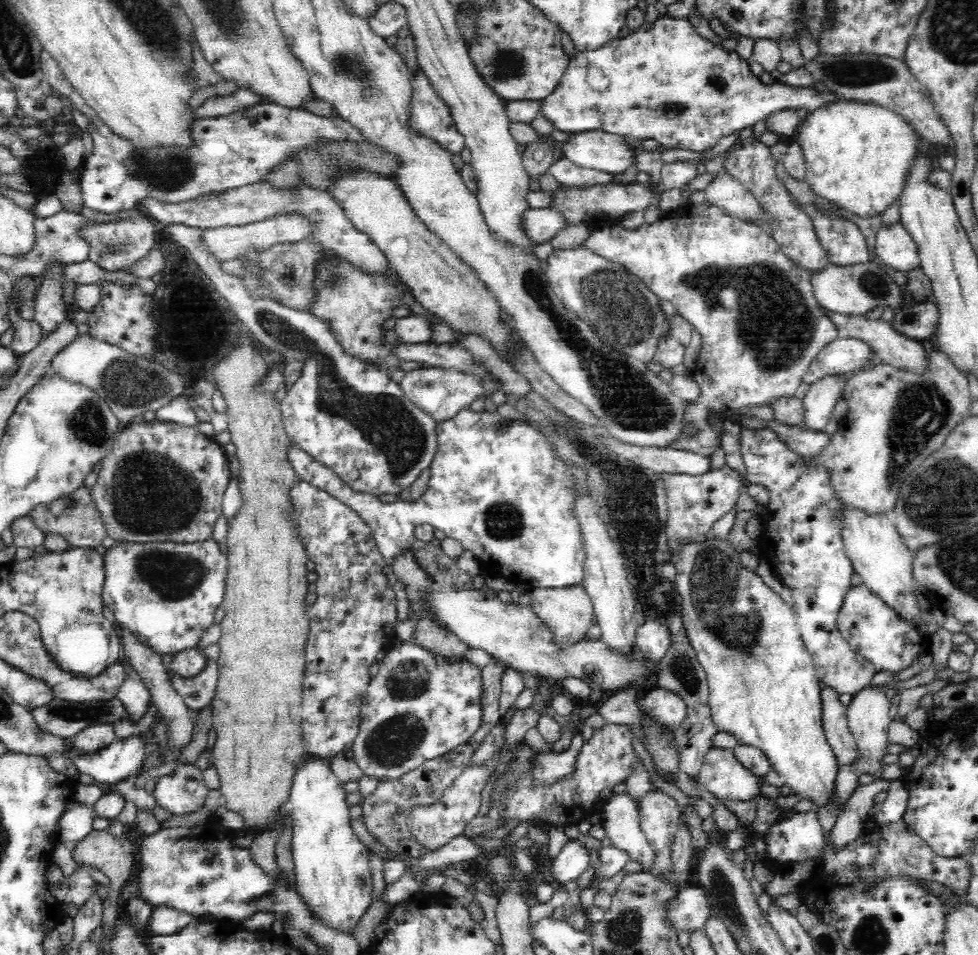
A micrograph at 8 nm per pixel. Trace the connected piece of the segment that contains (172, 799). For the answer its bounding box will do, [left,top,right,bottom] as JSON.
[152,764,209,815]

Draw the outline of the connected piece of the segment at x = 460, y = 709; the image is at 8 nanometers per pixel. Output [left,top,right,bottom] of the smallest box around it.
[351,640,482,781]

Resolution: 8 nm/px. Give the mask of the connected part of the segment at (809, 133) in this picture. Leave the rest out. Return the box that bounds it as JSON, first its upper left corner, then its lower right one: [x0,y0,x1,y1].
[792,101,918,219]

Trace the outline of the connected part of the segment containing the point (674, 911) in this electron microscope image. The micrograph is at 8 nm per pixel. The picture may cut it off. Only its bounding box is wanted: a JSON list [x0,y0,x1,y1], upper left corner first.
[666,887,711,931]

